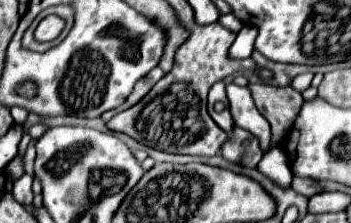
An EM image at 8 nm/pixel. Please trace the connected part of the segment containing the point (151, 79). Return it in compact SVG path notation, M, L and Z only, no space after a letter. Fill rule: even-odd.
M153 68L147 76L143 76L143 78L135 84L131 96L123 102L123 110L125 110L125 108L131 108L133 104L137 104L137 102L139 102L139 100L141 100L141 98L161 80L161 78L163 78L163 70L161 70L161 68Z

